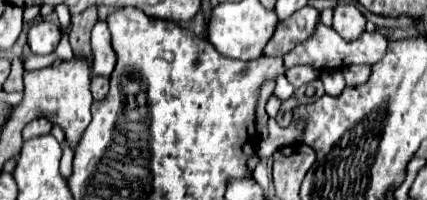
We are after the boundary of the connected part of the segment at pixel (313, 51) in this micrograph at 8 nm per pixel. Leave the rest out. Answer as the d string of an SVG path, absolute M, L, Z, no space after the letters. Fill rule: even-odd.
M318 22L314 34L306 42L298 44L294 50L284 54L282 60L284 60L286 70L296 66L296 64L312 66L316 70L328 70L328 68L340 70L340 68L350 66L350 64L374 64L374 62L378 62L382 58L382 52L386 52L386 46L388 46L388 38L384 34L380 34L380 32L362 32L360 38L356 38L352 42L346 42L332 28Z

